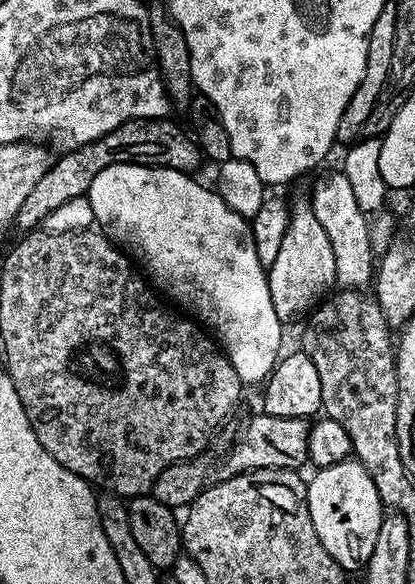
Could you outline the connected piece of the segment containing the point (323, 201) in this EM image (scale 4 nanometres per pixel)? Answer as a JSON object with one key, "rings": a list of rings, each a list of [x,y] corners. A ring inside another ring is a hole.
{"rings":[[[342,172],[324,174],[316,182],[310,201],[314,215],[322,224],[334,248],[335,285],[350,290],[364,290],[374,278],[374,253],[371,246],[369,219],[360,210],[350,180]],[[373,260],[373,262],[372,262]]]}

